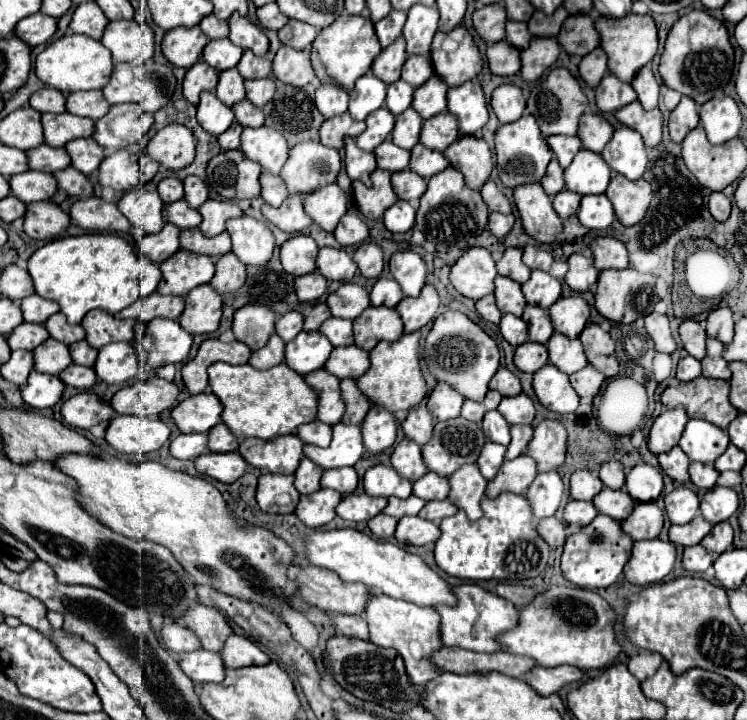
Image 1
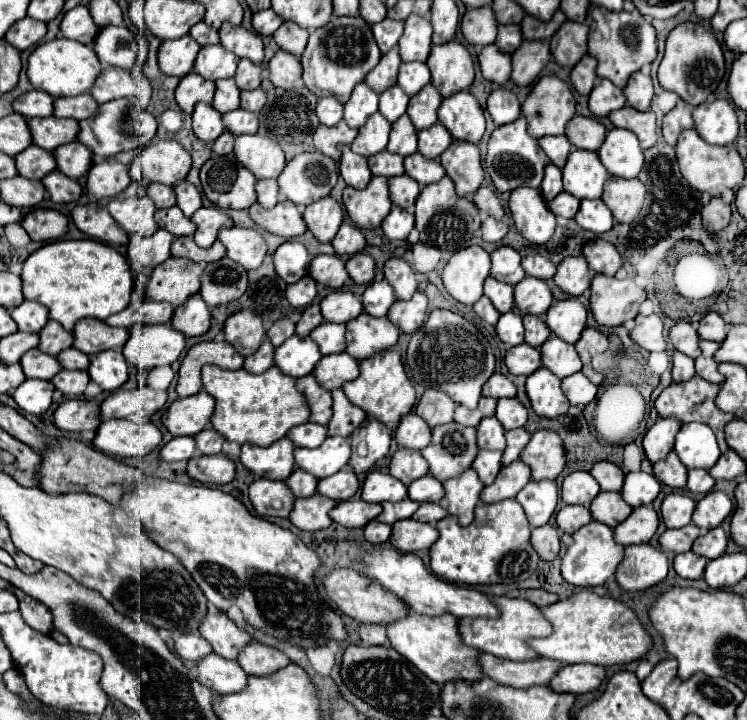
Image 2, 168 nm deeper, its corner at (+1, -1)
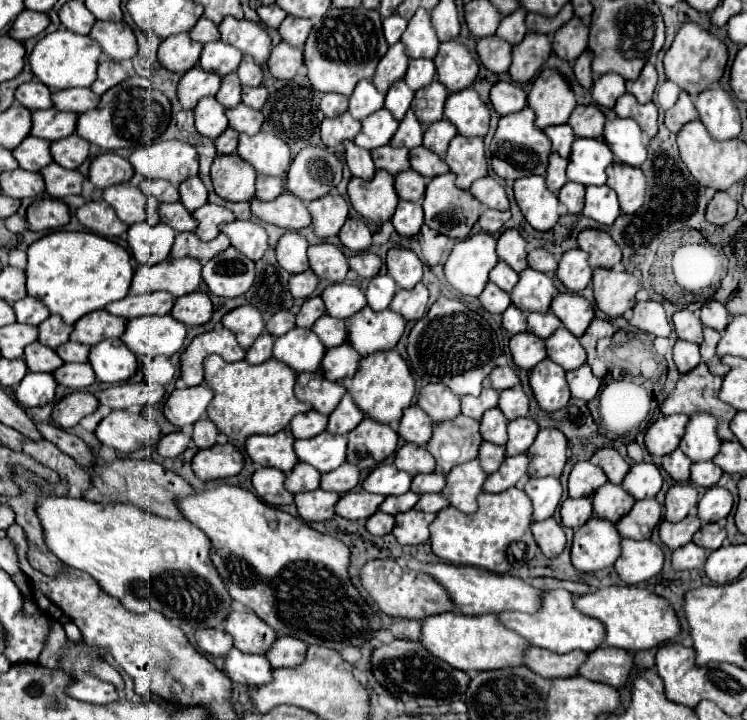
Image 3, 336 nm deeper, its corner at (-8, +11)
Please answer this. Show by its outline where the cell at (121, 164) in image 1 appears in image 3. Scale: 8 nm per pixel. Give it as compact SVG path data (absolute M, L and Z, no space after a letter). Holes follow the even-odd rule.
M106 152L100 154L92 160L90 164L90 172L88 172L88 180L96 186L96 188L108 188L120 182L130 182L130 178L134 176L134 168L132 164L114 154L114 152Z

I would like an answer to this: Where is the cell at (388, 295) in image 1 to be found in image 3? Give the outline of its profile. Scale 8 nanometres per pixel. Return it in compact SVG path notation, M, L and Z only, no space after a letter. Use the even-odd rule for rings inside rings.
M378 274L374 278L370 278L368 290L366 290L366 300L368 306L374 310L384 310L390 306L394 294L396 294L396 282L392 276L388 274Z

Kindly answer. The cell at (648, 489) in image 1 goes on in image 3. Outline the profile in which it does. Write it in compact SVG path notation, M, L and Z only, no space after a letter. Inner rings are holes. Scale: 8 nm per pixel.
M640 462L630 468L630 472L626 474L626 478L622 482L622 488L628 494L632 494L636 500L644 500L644 498L654 498L660 492L662 482L664 480L662 480L658 466Z

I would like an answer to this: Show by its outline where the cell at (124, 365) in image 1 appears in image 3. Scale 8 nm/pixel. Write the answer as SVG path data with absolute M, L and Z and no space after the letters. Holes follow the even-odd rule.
M108 338L92 346L88 362L96 372L96 380L106 384L126 382L138 368L136 354L120 338Z

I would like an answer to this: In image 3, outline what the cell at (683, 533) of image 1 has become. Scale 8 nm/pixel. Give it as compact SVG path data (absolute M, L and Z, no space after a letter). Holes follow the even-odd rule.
M696 512L688 514L680 522L668 522L668 520L664 520L660 524L660 538L662 538L662 542L668 548L676 550L676 548L692 542L692 536L700 530L700 526L702 526L702 520L698 518Z

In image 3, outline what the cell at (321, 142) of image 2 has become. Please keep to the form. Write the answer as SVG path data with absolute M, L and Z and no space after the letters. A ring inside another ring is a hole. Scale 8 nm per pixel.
M344 112L336 118L324 118L324 122L320 124L322 142L328 148L334 148L336 152L344 152L342 142L344 140L354 140L354 136L360 132L360 128L362 128L360 120L352 118L350 112Z

